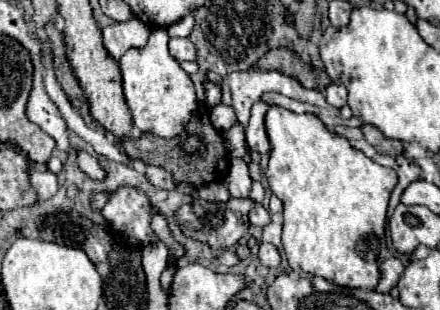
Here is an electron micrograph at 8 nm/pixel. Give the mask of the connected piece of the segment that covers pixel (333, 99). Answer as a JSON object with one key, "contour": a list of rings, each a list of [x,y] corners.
{"contour":[[[330,84],[324,94],[326,94],[328,104],[334,106],[334,108],[342,108],[346,104],[346,94],[348,92],[346,92],[346,88],[342,84]]]}

